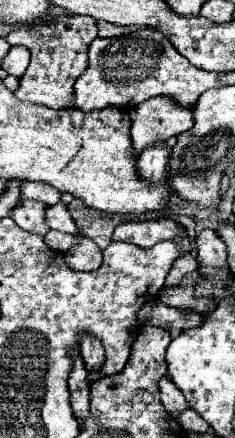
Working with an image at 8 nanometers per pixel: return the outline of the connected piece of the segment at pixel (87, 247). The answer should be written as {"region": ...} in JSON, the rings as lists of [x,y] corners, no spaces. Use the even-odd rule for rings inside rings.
{"region":[[[78,233],[78,237],[80,237],[80,241],[64,253],[66,265],[74,271],[94,271],[94,269],[98,269],[102,265],[100,247],[90,237],[84,237],[82,233]]]}

